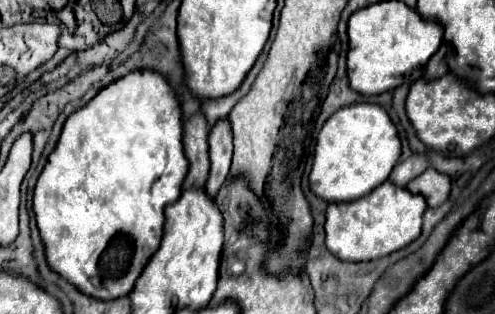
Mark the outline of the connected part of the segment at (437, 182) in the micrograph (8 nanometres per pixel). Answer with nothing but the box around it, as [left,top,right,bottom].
[407,168,451,208]

